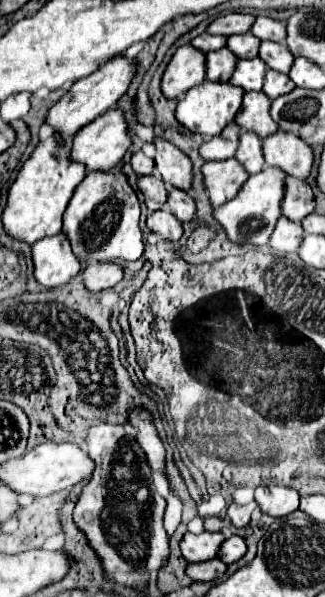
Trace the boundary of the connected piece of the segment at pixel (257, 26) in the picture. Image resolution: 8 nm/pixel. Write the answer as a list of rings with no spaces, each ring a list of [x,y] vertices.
[[[257,16],[255,24],[251,26],[251,34],[259,40],[285,42],[285,24],[279,20],[271,20],[267,16]]]

